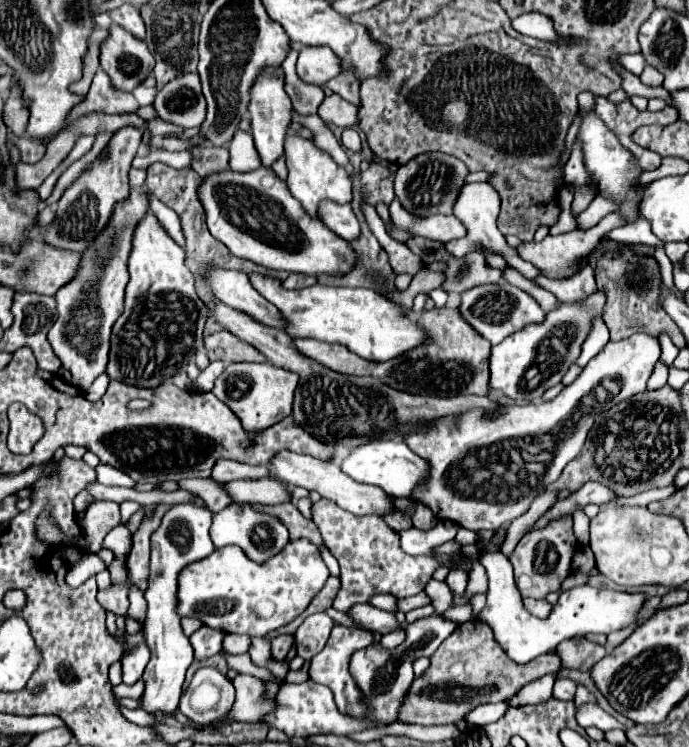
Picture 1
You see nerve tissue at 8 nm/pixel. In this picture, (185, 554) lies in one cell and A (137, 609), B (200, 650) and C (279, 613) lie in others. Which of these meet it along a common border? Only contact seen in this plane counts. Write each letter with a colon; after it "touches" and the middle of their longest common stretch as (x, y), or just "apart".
A: touches (145, 607)
B: touches (192, 648)
C: touches (177, 576)

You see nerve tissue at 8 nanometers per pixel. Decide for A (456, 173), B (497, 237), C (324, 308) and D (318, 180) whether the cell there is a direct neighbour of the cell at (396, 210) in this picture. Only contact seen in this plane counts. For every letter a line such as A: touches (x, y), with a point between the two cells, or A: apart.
A: touches (420, 215)
B: touches (465, 227)
C: apart
D: apart

